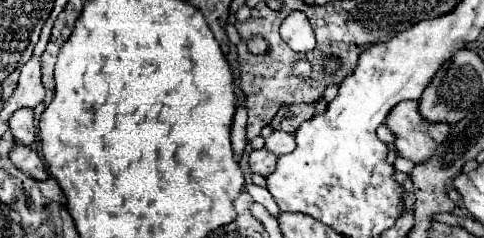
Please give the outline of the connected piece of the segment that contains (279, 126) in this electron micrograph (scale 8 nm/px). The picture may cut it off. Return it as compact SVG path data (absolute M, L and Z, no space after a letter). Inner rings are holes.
M297 104L297 106L289 106L289 108L281 108L277 112L277 116L273 118L271 126L275 130L283 130L289 134L295 134L295 130L305 122L311 120L315 116L315 108L311 104Z

